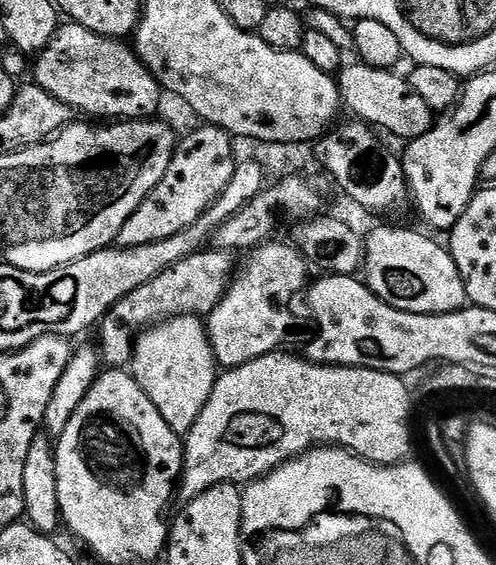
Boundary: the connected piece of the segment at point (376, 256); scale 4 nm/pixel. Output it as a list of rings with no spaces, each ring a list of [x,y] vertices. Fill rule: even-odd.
[[[376,227],[372,232],[367,232],[362,275],[369,290],[381,301],[406,313],[448,314],[464,309],[468,303],[462,273],[458,273],[458,265],[454,265],[454,257],[447,246],[443,242],[435,243],[430,236],[423,235],[420,231],[407,231],[404,227]]]

